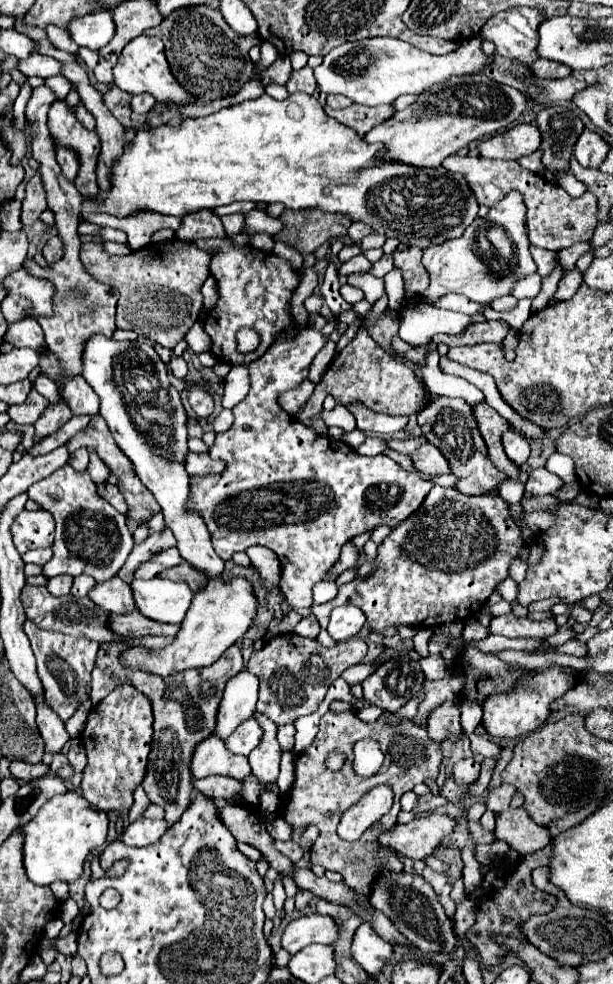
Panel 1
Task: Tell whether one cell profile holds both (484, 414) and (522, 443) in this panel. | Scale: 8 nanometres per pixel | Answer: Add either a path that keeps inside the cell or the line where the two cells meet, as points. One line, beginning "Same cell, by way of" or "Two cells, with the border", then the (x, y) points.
Two cells, with the border (510, 430), (502, 436), (503, 449), (504, 452), (506, 452), (506, 456), (510, 458), (510, 460), (514, 462), (515, 465), (518, 465), (520, 467)

